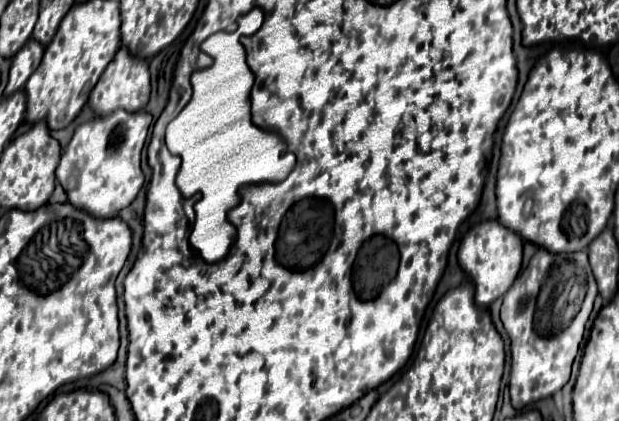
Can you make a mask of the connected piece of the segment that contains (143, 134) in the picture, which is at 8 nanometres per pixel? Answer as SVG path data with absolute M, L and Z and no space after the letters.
M117 109L107 117L81 123L73 139L69 141L59 167L55 171L57 181L65 189L69 203L75 209L87 211L93 217L117 217L121 209L129 207L145 183L141 171L141 149L147 139L147 131L153 117L147 111L129 113Z

